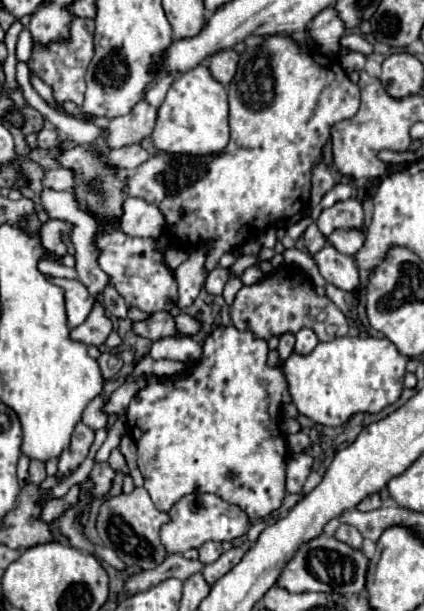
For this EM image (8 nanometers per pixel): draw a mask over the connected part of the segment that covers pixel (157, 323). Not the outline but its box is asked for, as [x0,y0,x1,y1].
[133,312,179,342]

